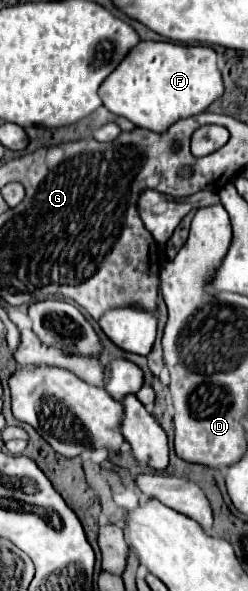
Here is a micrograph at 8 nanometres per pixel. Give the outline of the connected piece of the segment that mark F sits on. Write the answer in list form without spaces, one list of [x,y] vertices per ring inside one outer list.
[[[139,41],[101,83],[99,97],[111,113],[133,121],[137,127],[165,133],[175,121],[205,111],[215,97],[221,97],[221,89],[217,53],[211,47]]]

